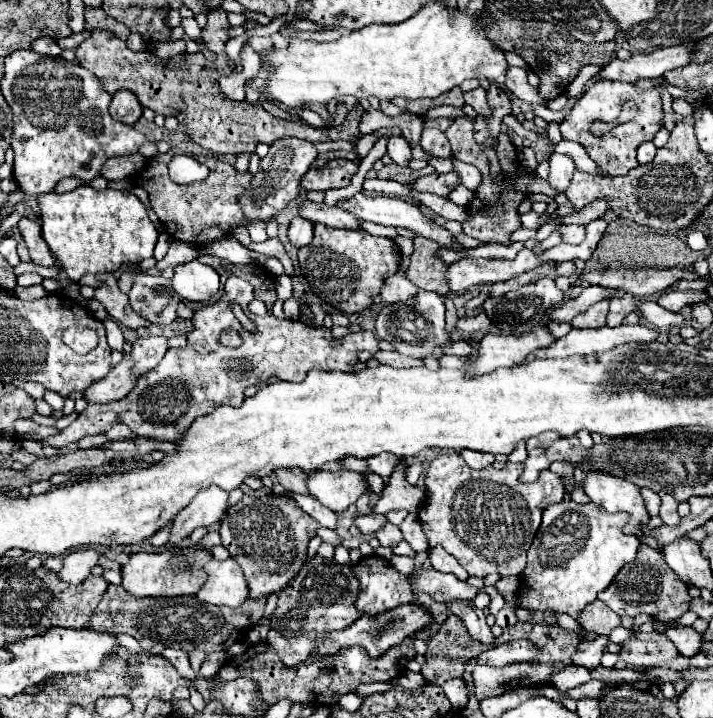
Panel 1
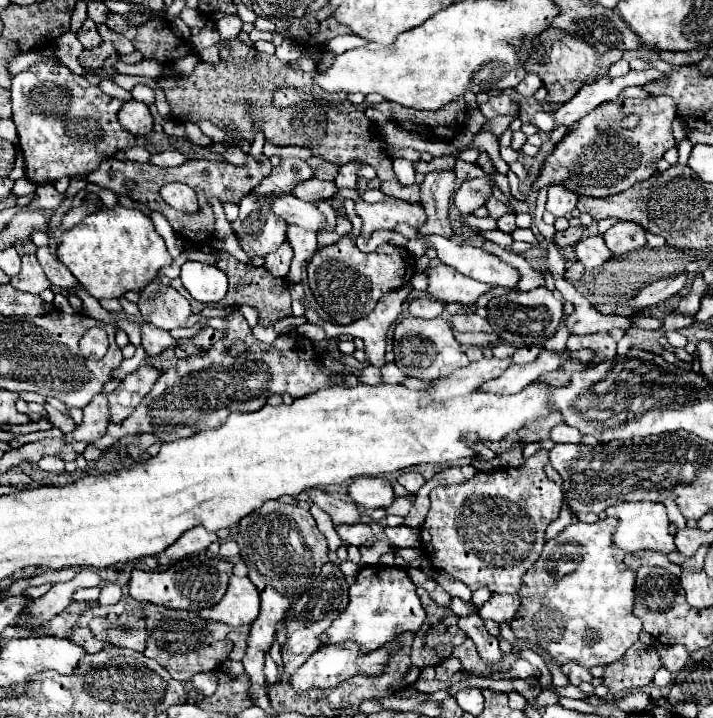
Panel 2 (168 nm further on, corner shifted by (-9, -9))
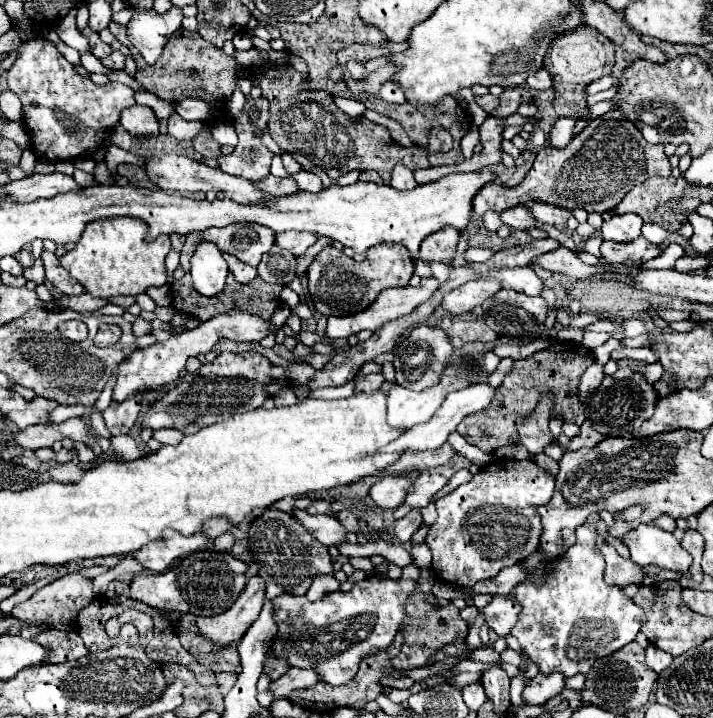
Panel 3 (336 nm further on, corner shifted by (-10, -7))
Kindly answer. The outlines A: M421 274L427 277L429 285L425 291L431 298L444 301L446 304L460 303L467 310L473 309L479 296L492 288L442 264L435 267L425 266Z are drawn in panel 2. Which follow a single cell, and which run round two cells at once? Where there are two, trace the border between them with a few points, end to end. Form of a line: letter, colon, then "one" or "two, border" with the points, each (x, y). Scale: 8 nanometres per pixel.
A: one

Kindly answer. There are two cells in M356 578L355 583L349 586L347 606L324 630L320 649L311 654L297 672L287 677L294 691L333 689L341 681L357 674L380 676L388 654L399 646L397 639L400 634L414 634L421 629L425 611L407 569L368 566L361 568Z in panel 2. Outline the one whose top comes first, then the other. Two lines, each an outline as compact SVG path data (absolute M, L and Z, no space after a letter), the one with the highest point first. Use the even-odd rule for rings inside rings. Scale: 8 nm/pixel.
M374 565L363 567L357 573L355 583L349 586L348 603L344 610L324 630L320 646L342 644L351 641L359 649L360 656L368 656L384 648L403 632L419 632L424 623L425 611L417 593L415 583L407 569Z
M393 640L390 644L384 645L384 648L369 653L368 656L360 656L359 649L356 644L351 641L346 641L342 644L320 646L320 649L317 649L315 653L311 654L307 661L304 662L304 665L292 676L287 677L287 680L294 691L302 692L313 688L333 689L337 687L341 681L350 679L350 677L357 674L380 676L384 672L388 654L390 654L392 650L396 650L398 646L399 641Z

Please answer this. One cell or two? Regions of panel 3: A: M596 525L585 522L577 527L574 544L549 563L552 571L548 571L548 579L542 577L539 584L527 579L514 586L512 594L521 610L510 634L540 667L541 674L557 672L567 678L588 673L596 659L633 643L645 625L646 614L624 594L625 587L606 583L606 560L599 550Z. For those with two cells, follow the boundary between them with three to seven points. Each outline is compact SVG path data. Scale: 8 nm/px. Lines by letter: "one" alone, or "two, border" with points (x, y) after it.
A: one

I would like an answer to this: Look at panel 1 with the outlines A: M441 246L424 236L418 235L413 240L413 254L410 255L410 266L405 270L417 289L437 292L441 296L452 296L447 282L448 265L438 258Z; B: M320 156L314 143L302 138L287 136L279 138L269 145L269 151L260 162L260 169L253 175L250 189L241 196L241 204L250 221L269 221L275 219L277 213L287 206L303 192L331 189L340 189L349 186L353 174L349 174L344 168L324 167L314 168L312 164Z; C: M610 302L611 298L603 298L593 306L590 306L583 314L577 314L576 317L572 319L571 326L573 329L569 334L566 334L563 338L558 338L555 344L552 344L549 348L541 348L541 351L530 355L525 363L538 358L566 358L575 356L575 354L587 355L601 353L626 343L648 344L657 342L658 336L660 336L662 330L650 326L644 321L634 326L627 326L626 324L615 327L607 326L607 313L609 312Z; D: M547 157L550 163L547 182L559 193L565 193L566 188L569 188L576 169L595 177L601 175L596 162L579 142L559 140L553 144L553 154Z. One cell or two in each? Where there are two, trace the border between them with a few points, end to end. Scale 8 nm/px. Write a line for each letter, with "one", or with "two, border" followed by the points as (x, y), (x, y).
A: one
B: two, border (313, 167), (300, 180), (302, 192)
C: two, border (606, 325), (595, 328), (573, 329)
D: two, border (553, 152), (567, 153), (577, 168)

